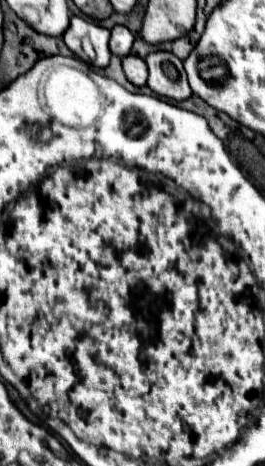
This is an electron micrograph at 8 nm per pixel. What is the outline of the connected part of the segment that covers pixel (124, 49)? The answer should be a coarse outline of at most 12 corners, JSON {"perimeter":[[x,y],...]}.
{"perimeter":[[116,25],[110,37],[110,51],[126,57],[132,51],[134,35]]}

